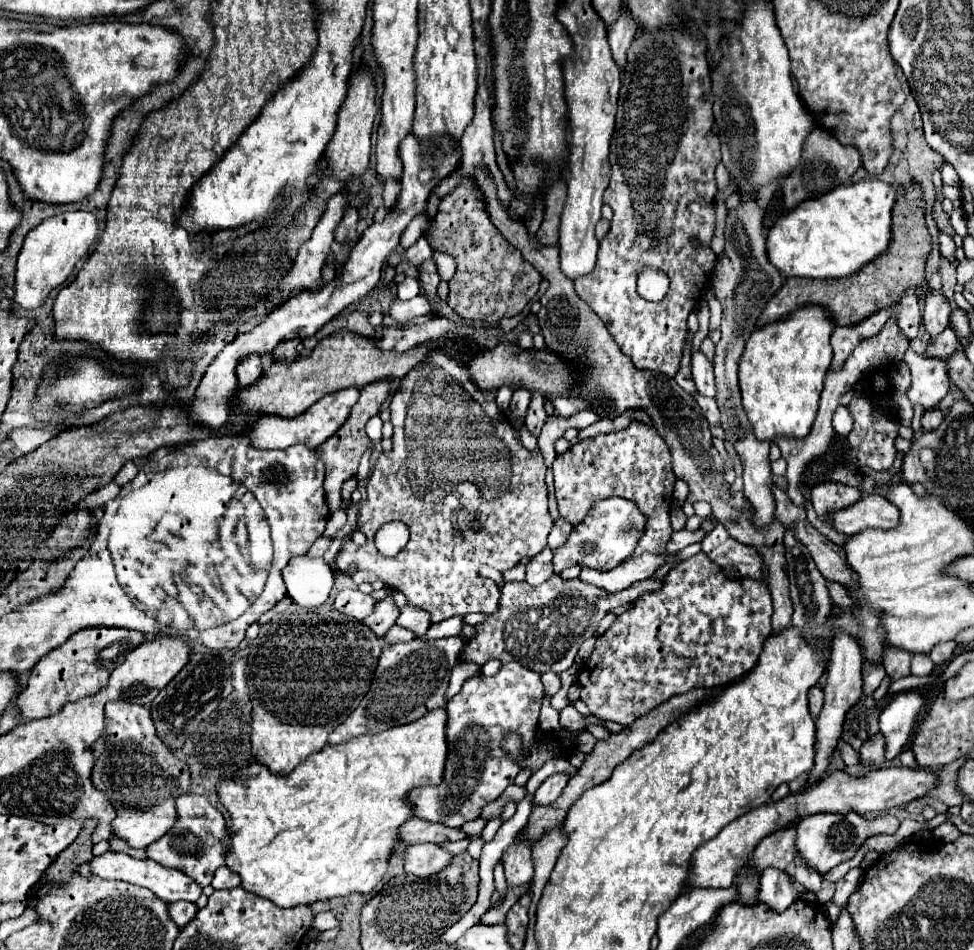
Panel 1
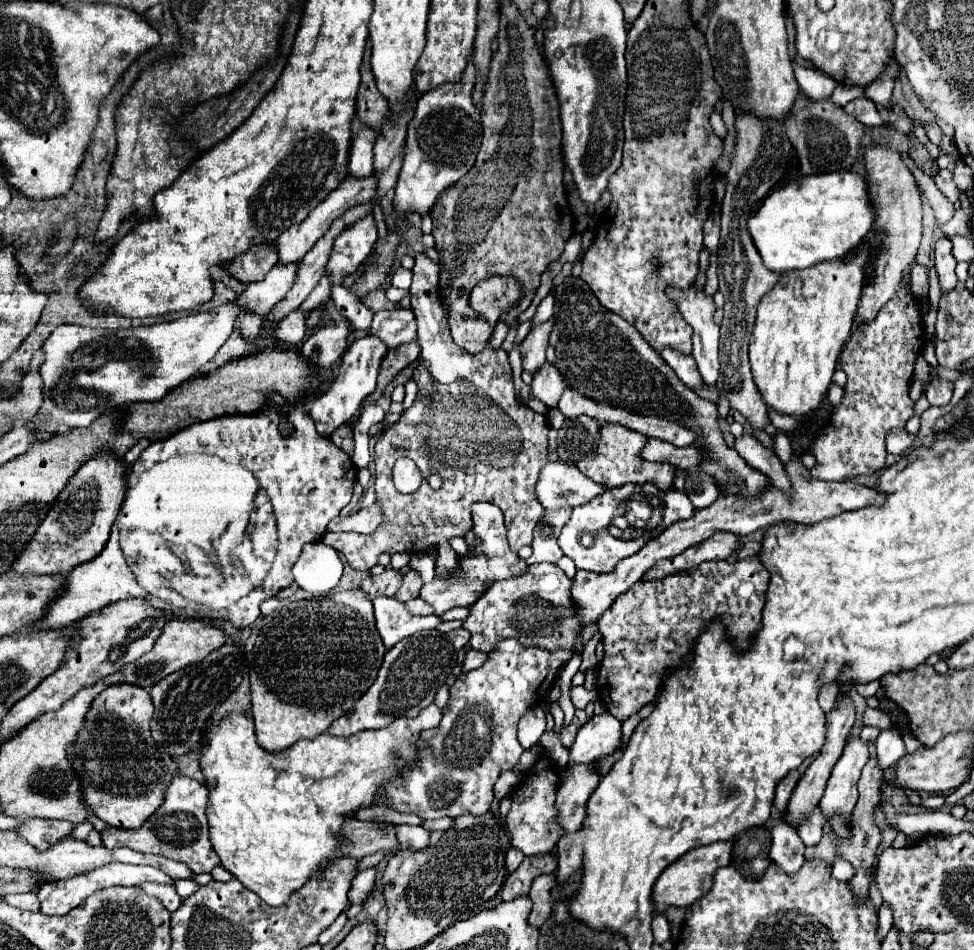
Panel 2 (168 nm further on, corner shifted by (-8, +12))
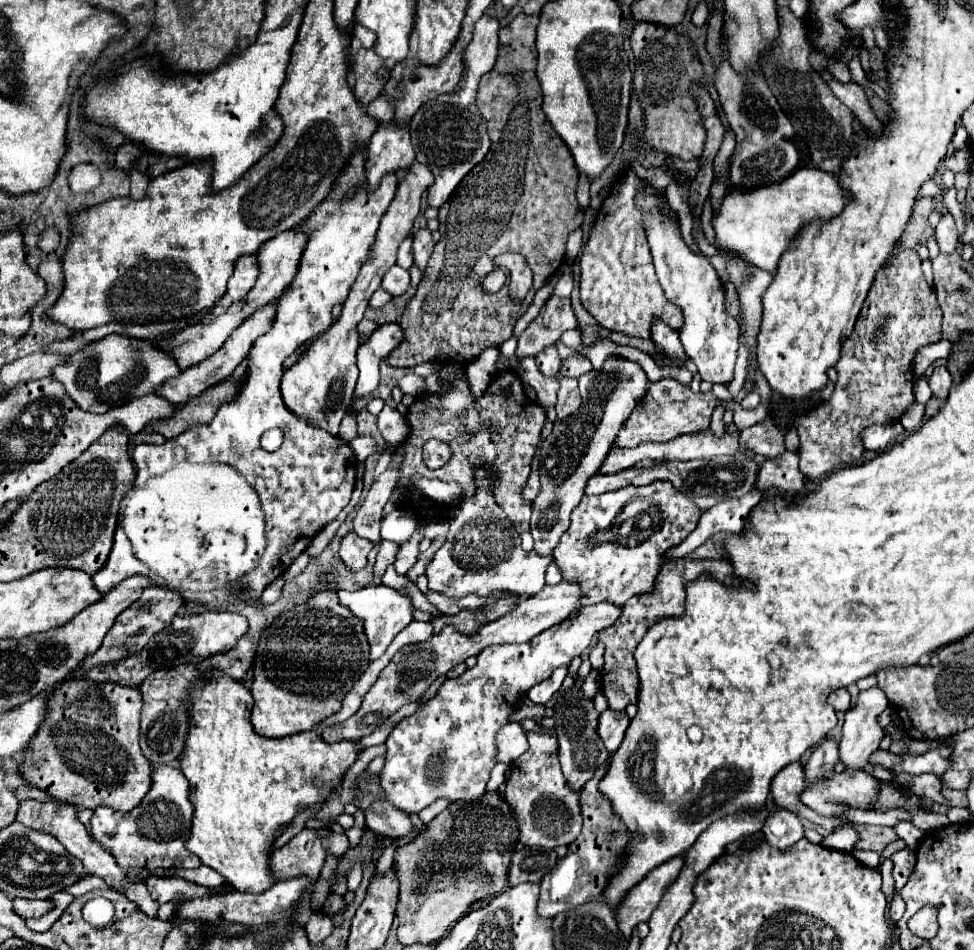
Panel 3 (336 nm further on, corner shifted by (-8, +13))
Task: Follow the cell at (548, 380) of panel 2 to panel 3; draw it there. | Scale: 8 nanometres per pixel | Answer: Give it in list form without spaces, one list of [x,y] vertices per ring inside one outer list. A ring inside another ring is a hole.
[[[555,346],[545,348],[541,354],[537,354],[535,360],[537,360],[537,366],[545,378],[557,378],[559,376],[559,368],[561,368],[563,360],[559,358]]]

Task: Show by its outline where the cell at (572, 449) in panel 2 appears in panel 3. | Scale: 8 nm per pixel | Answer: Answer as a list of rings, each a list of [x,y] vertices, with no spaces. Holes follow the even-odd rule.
[[[607,358],[603,370],[593,370],[579,376],[579,392],[587,402],[569,418],[557,420],[553,432],[539,448],[539,472],[541,472],[541,494],[533,500],[531,536],[535,540],[535,552],[551,556],[561,540],[561,534],[569,528],[571,510],[581,502],[583,488],[589,476],[599,472],[607,458],[617,432],[625,424],[625,418],[635,408],[635,402],[647,390],[647,376],[637,362]]]

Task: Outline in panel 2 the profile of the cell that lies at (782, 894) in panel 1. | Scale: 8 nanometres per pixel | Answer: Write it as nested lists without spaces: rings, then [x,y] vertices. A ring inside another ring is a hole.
[[[773,817],[771,825],[773,825],[771,829],[773,843],[771,843],[769,857],[779,867],[783,867],[787,875],[793,875],[805,861],[805,845],[799,833],[795,831],[795,827],[789,825],[783,817]]]

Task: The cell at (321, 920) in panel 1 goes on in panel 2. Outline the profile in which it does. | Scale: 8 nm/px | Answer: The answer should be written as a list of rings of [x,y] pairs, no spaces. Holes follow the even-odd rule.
[[[369,867],[369,869],[363,869],[357,873],[357,877],[353,879],[353,887],[349,891],[349,903],[361,903],[367,895],[367,891],[373,887],[375,883],[375,875],[377,875],[377,867]]]

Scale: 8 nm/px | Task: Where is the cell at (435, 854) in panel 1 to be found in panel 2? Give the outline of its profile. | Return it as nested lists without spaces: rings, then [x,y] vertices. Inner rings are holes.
[[[397,825],[397,841],[411,851],[423,851],[429,843],[429,831],[413,825]]]

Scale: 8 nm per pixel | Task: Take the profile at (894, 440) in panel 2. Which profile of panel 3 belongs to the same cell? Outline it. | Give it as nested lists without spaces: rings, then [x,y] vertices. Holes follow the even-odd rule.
[[[895,422],[895,424],[885,424],[885,426],[869,426],[869,430],[863,432],[863,444],[867,450],[879,452],[887,450],[891,444],[897,442],[897,438],[905,432],[905,428]]]

